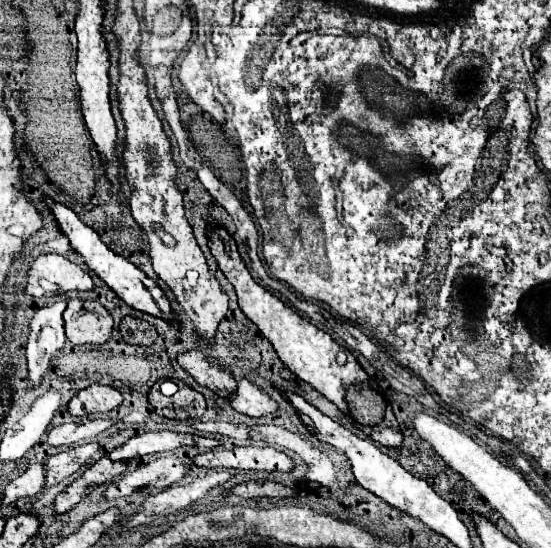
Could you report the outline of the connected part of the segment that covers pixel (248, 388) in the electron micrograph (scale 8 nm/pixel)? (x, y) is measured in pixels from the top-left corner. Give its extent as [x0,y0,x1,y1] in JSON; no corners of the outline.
[228,376,278,418]

